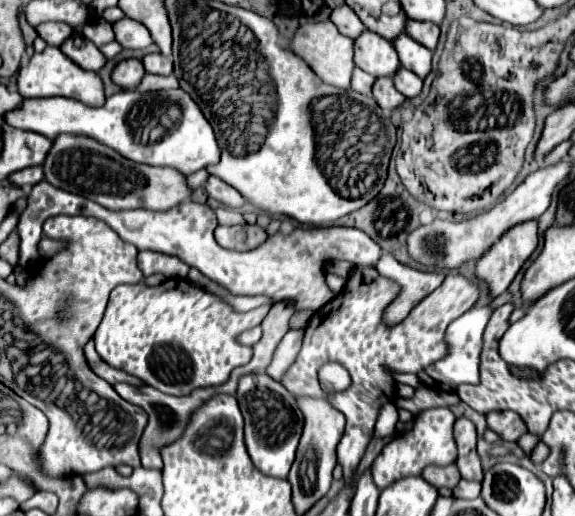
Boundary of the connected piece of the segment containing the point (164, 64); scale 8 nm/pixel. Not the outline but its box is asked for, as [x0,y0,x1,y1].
[144,54,172,74]

